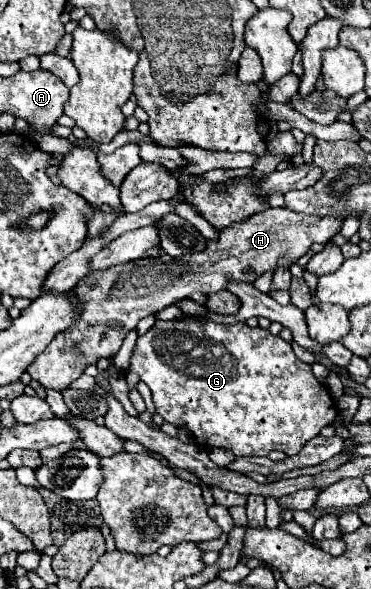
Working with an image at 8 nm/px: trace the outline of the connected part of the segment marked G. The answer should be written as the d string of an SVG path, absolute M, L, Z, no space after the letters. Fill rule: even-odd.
M198 319L158 321L146 335L138 337L130 371L138 373L150 387L156 413L164 421L188 429L200 447L222 447L236 457L262 457L274 449L296 455L308 439L332 425L338 413L328 387L316 381L312 367L294 355L290 343L266 329L252 329L246 323L218 325Z

